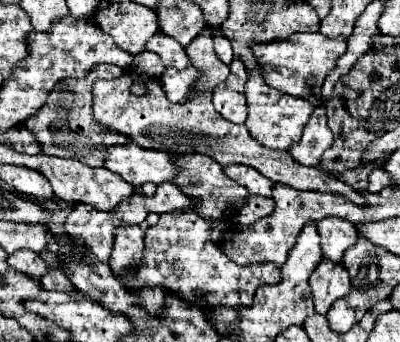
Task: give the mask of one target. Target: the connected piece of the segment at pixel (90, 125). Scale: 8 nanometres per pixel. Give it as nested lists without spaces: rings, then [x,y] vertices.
[[[98,64],[98,68],[92,68],[92,72],[86,78],[74,80],[74,88],[64,84],[60,90],[56,88],[54,92],[50,92],[50,100],[46,100],[42,110],[36,116],[32,116],[30,120],[26,120],[26,124],[24,124],[26,128],[30,128],[30,132],[42,146],[42,152],[50,154],[50,156],[58,156],[58,158],[82,160],[88,166],[92,166],[92,156],[102,162],[104,150],[112,144],[122,142],[124,138],[104,136],[104,134],[118,134],[118,132],[110,130],[106,124],[102,124],[94,118],[94,114],[92,114],[92,86],[96,80],[112,80],[122,74],[124,74],[124,70],[114,64]]]

